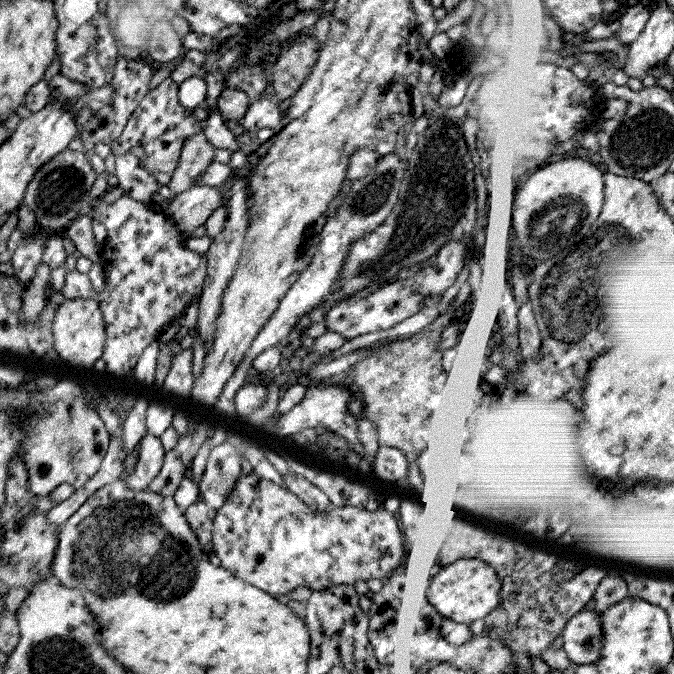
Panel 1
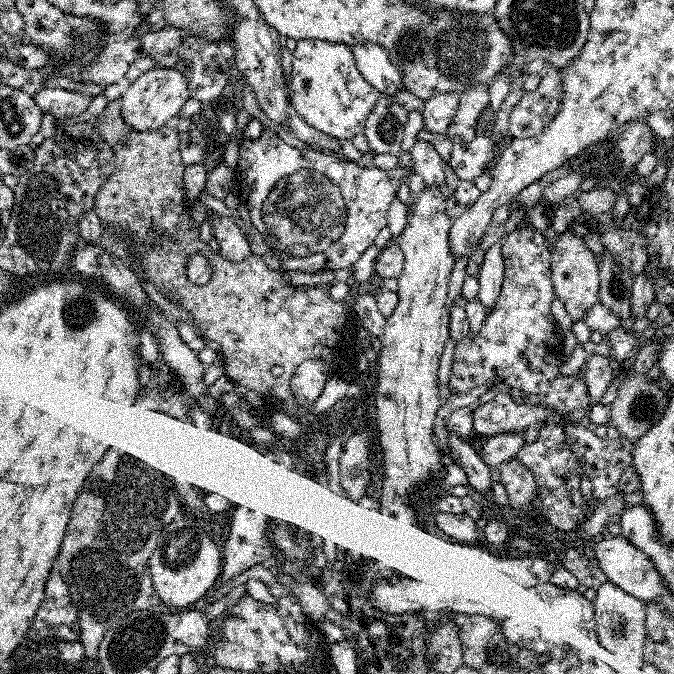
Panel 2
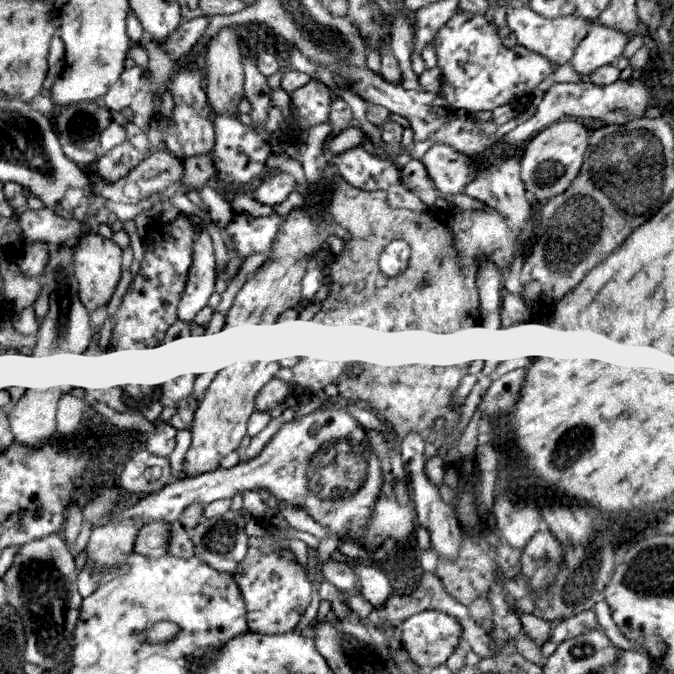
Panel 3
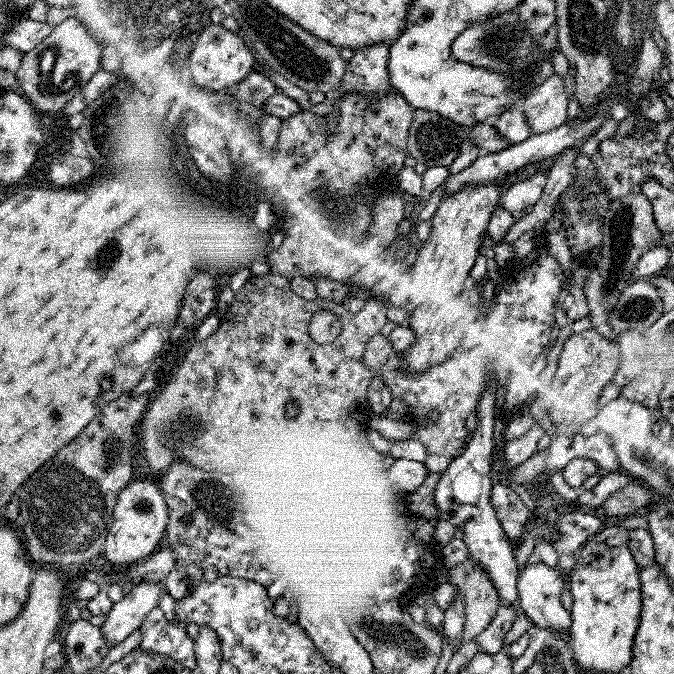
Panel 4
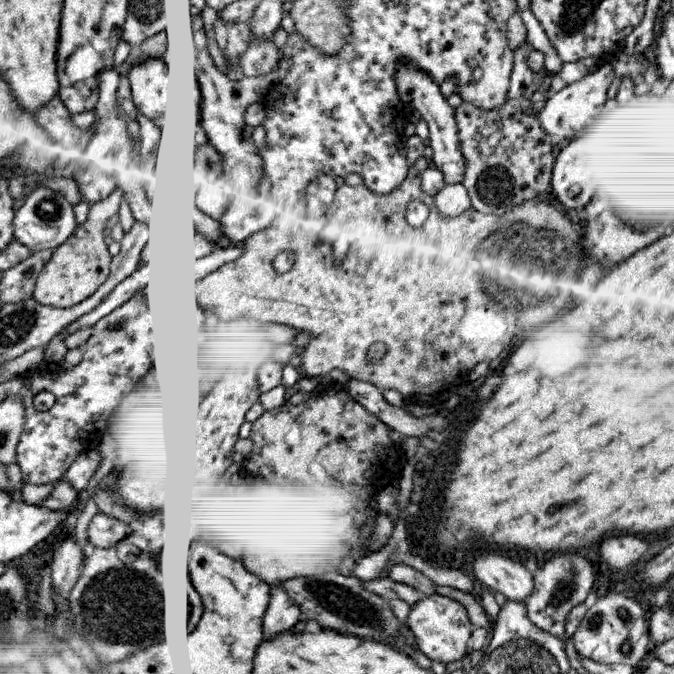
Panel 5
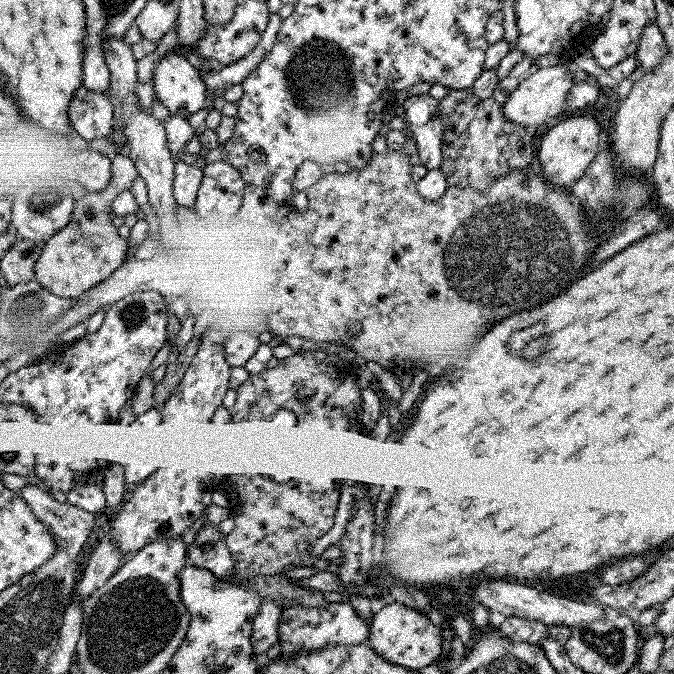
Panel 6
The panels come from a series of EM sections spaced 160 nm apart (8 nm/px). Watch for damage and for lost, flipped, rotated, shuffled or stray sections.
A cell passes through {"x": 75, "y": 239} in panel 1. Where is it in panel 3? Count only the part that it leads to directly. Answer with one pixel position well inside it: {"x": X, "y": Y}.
{"x": 117, "y": 163}

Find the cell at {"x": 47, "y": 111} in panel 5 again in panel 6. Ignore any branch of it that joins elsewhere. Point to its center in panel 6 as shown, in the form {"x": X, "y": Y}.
{"x": 93, "y": 115}

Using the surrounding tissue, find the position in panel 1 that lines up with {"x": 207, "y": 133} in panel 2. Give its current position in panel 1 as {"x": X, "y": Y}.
{"x": 400, "y": 535}

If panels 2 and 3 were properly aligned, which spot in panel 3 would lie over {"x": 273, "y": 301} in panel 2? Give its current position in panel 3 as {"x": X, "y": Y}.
{"x": 399, "y": 391}

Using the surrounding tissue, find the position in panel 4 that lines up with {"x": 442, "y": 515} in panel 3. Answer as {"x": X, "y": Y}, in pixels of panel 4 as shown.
{"x": 221, "y": 188}

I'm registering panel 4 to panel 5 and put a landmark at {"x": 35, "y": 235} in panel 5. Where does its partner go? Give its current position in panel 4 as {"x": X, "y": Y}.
{"x": 638, "y": 406}

